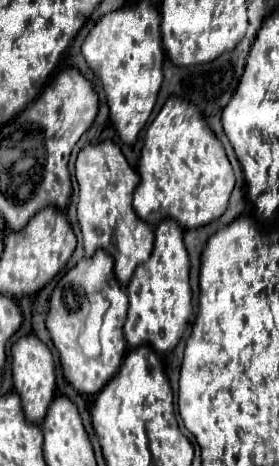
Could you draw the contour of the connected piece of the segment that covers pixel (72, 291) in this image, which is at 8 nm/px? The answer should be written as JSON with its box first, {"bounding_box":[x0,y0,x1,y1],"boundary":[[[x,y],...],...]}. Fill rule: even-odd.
{"bounding_box":[47,250,127,394],"boundary":[[[97,250],[91,258],[81,258],[69,272],[65,272],[65,276],[57,282],[51,298],[49,298],[49,314],[47,314],[47,330],[51,334],[51,340],[59,352],[59,360],[61,360],[61,368],[63,368],[63,376],[67,378],[67,382],[81,394],[97,394],[115,374],[117,368],[121,366],[121,360],[127,352],[127,344],[125,344],[125,336],[121,332],[123,322],[125,322],[125,312],[127,312],[127,296],[125,296],[125,288],[119,284],[117,276],[115,276],[115,260],[111,254],[107,254],[105,250]],[[91,294],[103,294],[111,306],[109,306],[109,328],[107,328],[107,344],[101,352],[101,356],[87,360],[81,354],[81,348],[77,346],[77,336],[85,330],[85,322],[91,310],[89,304],[89,296]]]}

